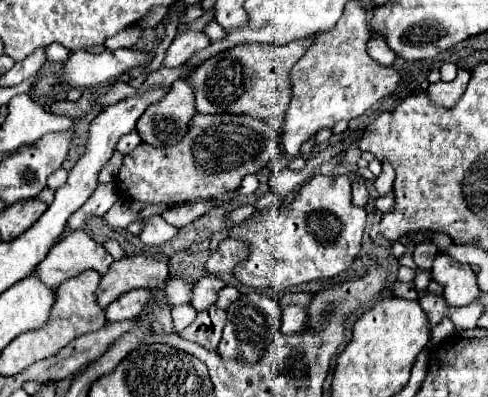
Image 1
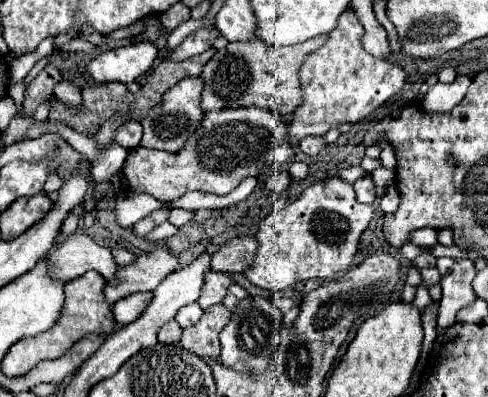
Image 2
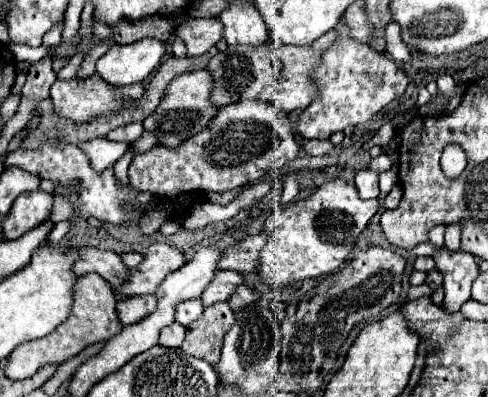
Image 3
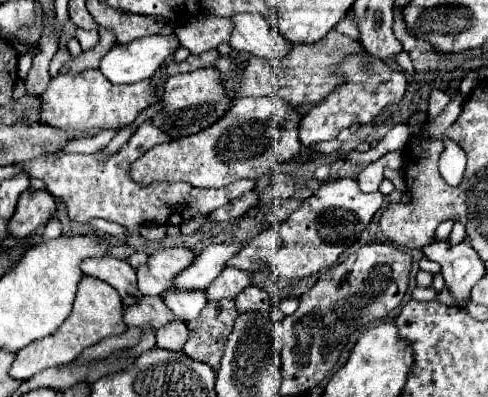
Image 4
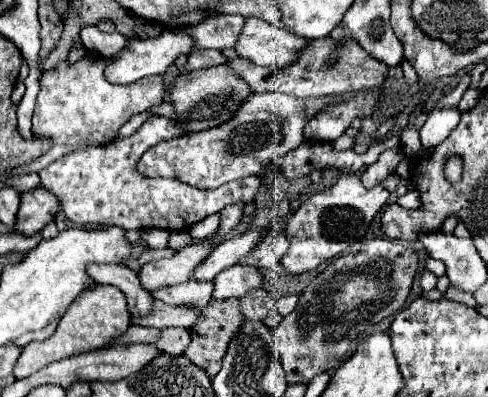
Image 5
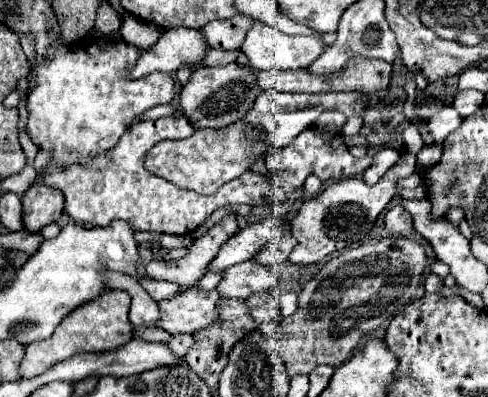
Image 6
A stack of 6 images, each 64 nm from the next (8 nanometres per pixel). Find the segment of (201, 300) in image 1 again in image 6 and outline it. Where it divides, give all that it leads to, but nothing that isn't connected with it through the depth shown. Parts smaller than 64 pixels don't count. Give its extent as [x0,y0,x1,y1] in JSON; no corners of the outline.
[216,260,278,300]

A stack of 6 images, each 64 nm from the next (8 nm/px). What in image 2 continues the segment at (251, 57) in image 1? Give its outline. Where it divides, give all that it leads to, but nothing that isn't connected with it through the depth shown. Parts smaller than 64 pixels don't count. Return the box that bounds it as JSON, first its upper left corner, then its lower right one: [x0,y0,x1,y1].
[200,36,326,120]

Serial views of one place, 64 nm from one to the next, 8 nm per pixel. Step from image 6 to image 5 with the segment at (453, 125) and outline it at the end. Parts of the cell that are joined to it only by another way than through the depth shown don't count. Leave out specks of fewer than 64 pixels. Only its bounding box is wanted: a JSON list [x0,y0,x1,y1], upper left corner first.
[420,107,461,148]

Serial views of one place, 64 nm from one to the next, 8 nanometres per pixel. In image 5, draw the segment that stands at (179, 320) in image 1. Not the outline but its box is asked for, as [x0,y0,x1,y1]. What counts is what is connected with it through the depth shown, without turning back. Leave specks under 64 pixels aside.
[152,282,213,310]

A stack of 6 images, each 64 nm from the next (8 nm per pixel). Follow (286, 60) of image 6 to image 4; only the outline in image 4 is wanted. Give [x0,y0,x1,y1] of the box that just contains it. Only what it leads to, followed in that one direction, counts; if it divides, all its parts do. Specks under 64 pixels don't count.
[228,14,292,56]

